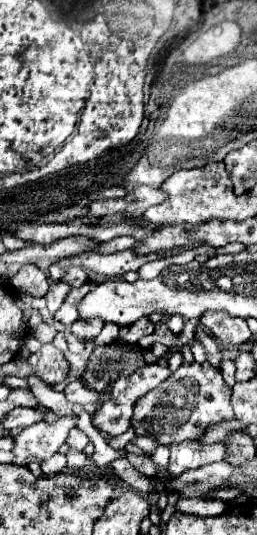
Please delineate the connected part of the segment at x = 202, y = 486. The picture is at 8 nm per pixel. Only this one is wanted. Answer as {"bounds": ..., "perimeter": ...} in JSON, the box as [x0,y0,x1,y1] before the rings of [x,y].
{"bounds":[167,461,232,498],"perimeter":[[[224,461],[212,463],[212,465],[202,465],[198,469],[186,471],[180,477],[173,478],[169,481],[167,489],[174,489],[179,498],[202,497],[210,489],[224,487],[224,481],[228,479],[230,473],[232,473],[232,469]]]}

